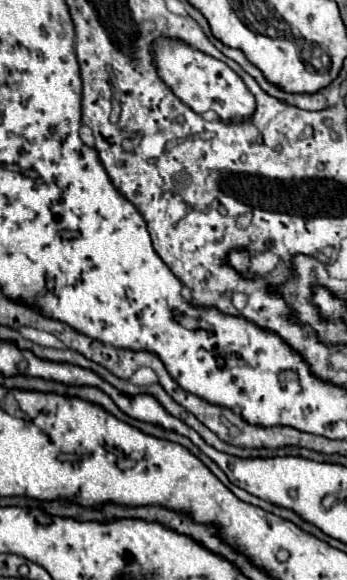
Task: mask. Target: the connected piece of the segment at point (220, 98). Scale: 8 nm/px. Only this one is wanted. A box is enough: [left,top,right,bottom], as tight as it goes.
[153,38,257,124]

